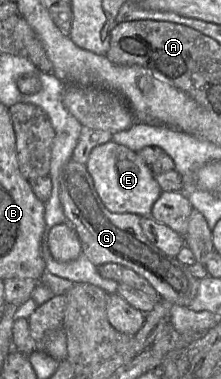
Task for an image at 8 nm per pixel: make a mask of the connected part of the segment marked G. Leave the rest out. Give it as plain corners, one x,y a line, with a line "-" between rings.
73,158
61,169
59,198
66,217
78,235
84,254
96,266
117,263
144,277
157,291
159,298
173,305
188,307
197,295
200,280
194,277
176,257
157,248
141,228
142,216
134,213
115,213
101,200
85,164

